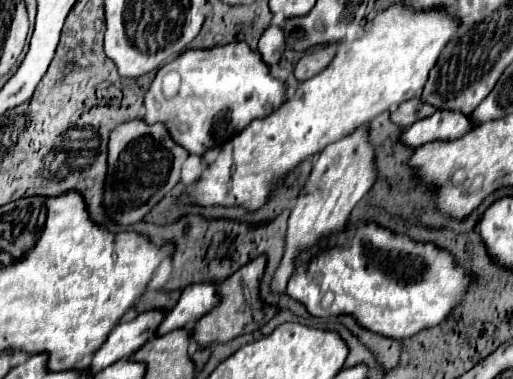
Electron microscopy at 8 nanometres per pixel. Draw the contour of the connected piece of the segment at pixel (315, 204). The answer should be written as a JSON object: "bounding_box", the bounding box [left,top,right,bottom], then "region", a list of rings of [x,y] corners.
{"bounding_box":[272,125,376,291],"region":[[[368,125],[358,127],[350,135],[330,143],[318,157],[318,161],[312,167],[310,179],[306,181],[304,189],[300,191],[298,203],[290,213],[288,219],[288,231],[286,231],[286,251],[284,259],[274,275],[272,289],[274,291],[286,291],[286,283],[294,271],[296,255],[314,243],[318,243],[320,237],[336,233],[344,227],[346,219],[350,217],[350,211],[354,205],[364,197],[366,191],[376,181],[376,147],[370,141],[370,129]]]}

